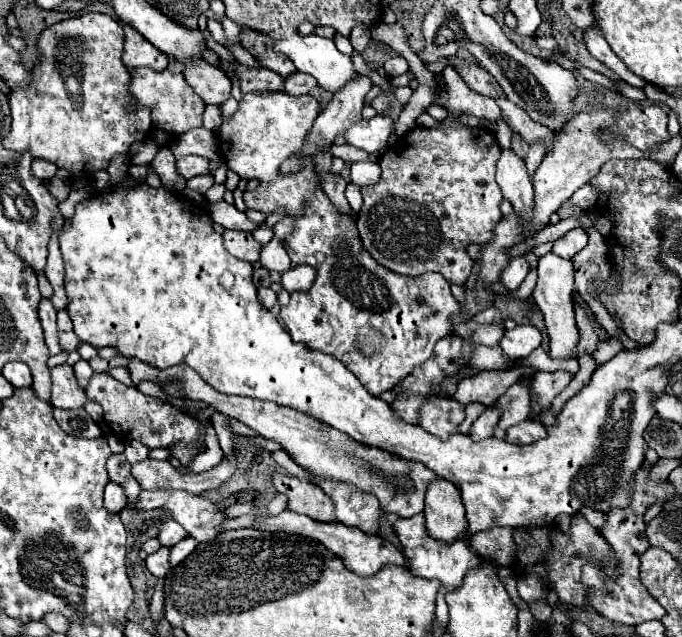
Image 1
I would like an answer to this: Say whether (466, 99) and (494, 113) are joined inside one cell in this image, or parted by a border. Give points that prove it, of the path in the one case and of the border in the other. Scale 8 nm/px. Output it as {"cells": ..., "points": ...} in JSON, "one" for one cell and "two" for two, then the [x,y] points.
{"cells":"one","points":[[479,106]]}

